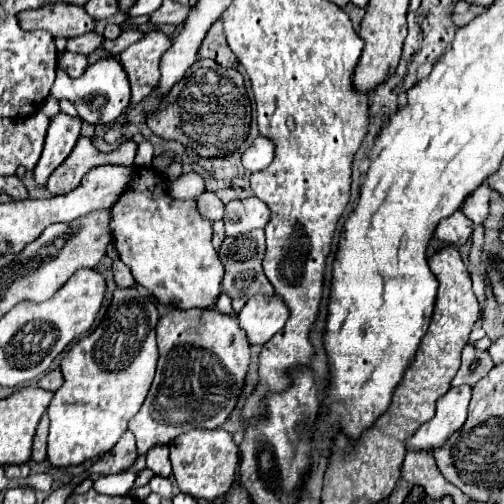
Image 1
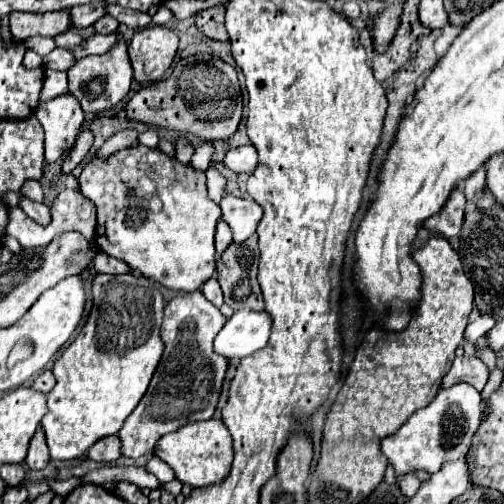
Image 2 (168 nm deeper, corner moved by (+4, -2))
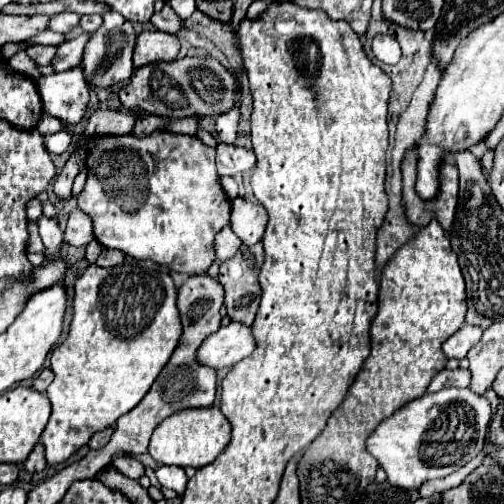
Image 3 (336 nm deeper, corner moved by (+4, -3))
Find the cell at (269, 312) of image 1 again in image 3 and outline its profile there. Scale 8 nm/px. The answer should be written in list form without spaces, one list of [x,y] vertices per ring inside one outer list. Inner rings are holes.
[[[232,321],[206,337],[206,341],[198,349],[198,361],[214,369],[232,367],[240,359],[248,357],[254,349],[256,339],[252,335],[252,327]]]

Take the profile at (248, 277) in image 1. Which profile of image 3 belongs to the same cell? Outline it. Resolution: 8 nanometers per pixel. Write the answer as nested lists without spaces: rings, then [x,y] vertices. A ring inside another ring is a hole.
[[[262,243],[252,247],[240,247],[240,251],[220,263],[218,281],[224,287],[224,305],[232,321],[242,321],[246,325],[254,323],[258,303],[260,303],[260,283],[258,273],[264,261]]]

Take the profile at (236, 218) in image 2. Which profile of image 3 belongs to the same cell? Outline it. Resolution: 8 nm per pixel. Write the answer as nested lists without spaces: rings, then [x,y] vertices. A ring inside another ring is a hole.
[[[236,197],[232,201],[230,227],[242,239],[244,245],[258,243],[264,235],[266,223],[268,223],[268,213],[260,203],[250,203],[242,197]]]

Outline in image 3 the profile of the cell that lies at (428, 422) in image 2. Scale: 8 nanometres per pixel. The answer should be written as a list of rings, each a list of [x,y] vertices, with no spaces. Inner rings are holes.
[[[452,387],[438,393],[424,393],[384,419],[366,441],[366,447],[378,459],[392,485],[418,489],[426,479],[438,479],[458,471],[482,451],[492,415],[490,409],[490,401],[470,389]]]

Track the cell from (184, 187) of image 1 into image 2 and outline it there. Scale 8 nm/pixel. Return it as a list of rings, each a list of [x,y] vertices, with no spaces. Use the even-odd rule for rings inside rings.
[[[204,142],[202,146],[196,148],[190,162],[192,162],[192,166],[196,166],[196,170],[208,170],[212,156],[214,156],[214,142]]]

